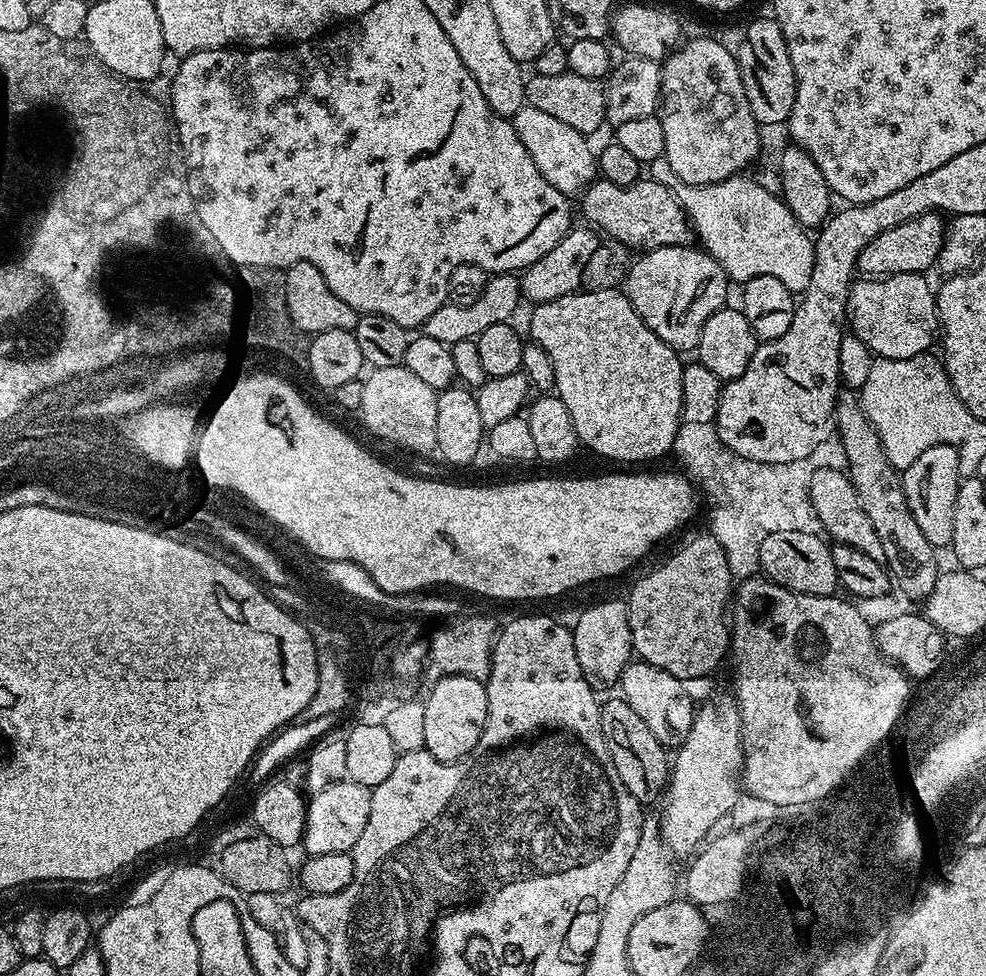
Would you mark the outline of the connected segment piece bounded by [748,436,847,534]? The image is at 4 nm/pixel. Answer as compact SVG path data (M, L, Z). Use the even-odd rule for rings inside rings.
M837 437L826 439L805 458L793 462L762 463L748 460L748 516L756 516L754 522L758 528L772 530L772 534L782 530L807 531L815 533L818 528L816 511L809 497L810 481L818 469L834 469L843 471L847 467L845 448Z

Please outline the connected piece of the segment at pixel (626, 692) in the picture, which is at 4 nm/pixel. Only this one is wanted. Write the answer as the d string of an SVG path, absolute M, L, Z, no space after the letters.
M643 662L629 663L628 668L620 675L619 695L638 713L638 718L646 722L646 727L658 738L665 749L676 750L690 732L697 709L692 706L692 696L687 692L685 681L658 670Z

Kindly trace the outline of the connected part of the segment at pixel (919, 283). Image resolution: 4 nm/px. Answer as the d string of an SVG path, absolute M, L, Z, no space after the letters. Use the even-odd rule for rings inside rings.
M900 273L879 278L860 278L848 295L847 323L851 335L857 336L881 360L901 360L923 356L941 331L940 315L936 313L936 293L928 285L928 276Z

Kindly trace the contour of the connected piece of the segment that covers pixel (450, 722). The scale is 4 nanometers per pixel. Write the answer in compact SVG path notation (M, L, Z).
M447 676L431 685L424 700L426 738L423 749L434 758L451 764L463 761L478 746L488 721L488 689L485 681L469 676Z

